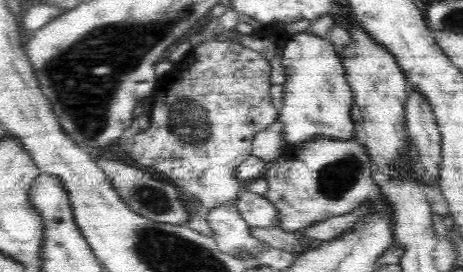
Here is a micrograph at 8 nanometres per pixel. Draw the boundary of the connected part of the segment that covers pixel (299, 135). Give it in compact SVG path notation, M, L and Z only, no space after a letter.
M303 32L289 36L289 41L285 44L282 53L282 64L287 73L287 80L284 84L283 105L278 110L278 117L282 122L283 138L289 147L312 140L317 136L331 138L335 140L350 140L355 138L354 129L357 124L351 120L349 111L353 105L354 97L346 79L343 60L329 38L313 35L313 33Z

